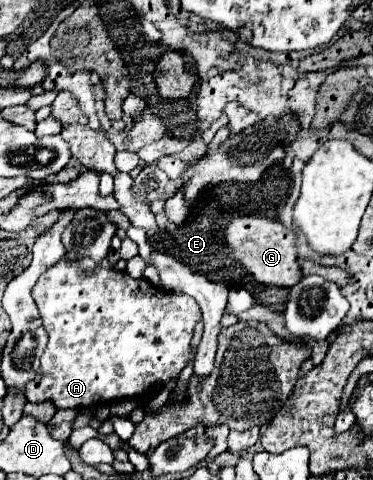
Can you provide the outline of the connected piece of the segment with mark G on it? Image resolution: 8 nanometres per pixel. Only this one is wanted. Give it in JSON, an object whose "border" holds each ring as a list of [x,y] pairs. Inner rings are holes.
{"border":[[[237,215],[233,217],[225,231],[225,243],[231,249],[231,255],[243,269],[263,285],[275,287],[293,287],[301,279],[301,267],[295,257],[295,233],[283,227],[275,219],[259,217],[259,215]]]}

